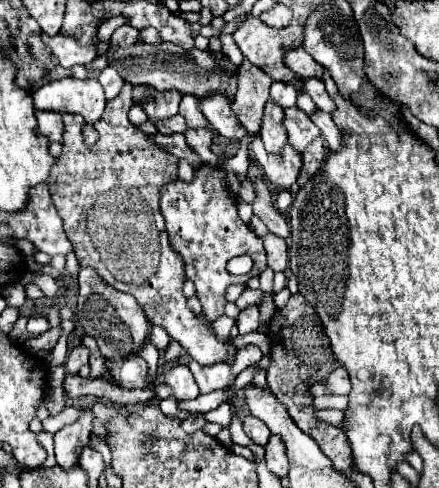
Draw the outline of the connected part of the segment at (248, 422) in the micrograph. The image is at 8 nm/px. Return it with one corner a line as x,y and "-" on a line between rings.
246,416
246,418
242,420
242,426
244,426
244,432
252,438
254,444
264,446
264,444
268,442
270,430
268,430
268,426
266,426
262,420
258,420
258,418
254,418
254,416

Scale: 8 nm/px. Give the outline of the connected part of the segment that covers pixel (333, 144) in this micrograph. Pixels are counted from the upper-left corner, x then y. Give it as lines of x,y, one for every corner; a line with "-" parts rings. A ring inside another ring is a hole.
316,110
316,112
310,116
310,120
320,128
320,132
322,132
322,136
326,138
328,146
330,146
332,150
338,148
338,144
340,144
340,132
338,132
338,126
334,124
332,116
326,114
326,112
322,112
322,110

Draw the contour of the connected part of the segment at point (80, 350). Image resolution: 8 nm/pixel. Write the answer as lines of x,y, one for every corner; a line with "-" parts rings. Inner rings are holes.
80,344
80,346
70,350
68,360
66,360
66,370
72,374
78,374
80,366
84,366
84,364
88,364
88,348

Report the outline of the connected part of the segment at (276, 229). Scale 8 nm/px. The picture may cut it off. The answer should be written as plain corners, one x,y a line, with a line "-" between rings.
250,156
250,168
248,168
248,178
254,182
254,190
256,190
256,200
252,202
254,214
268,226
268,230
280,238
288,238
288,224
282,218
282,214
276,210
276,206
272,204
270,198
270,190
266,186
264,174
258,166
258,162

